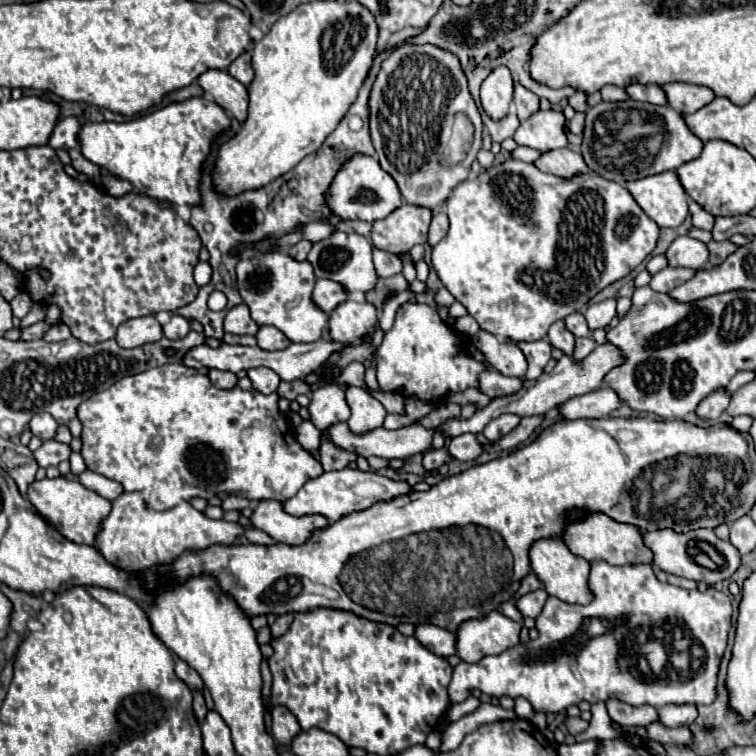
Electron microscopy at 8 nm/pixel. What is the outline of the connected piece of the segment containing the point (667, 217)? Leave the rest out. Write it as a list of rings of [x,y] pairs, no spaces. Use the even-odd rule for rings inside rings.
[[[664,171],[638,181],[628,181],[626,189],[644,213],[658,223],[658,227],[678,227],[688,217],[690,199],[686,197],[676,171]]]

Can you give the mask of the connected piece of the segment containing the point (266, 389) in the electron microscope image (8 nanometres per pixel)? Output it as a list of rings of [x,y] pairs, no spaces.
[[[268,367],[248,369],[248,377],[250,377],[254,389],[264,393],[264,395],[274,393],[278,389],[278,385],[280,385],[280,377],[272,369],[268,369]]]

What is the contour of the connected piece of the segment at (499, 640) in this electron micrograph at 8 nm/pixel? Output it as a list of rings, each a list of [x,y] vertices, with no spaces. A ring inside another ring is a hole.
[[[490,611],[482,619],[464,621],[456,629],[456,655],[466,663],[476,663],[486,655],[498,655],[520,643],[520,623]]]

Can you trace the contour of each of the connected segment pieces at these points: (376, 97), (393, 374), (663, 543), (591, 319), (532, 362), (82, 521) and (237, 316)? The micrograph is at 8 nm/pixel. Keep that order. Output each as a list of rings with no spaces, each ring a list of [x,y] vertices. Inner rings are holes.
[[[404,43],[392,49],[390,57],[382,61],[382,69],[370,91],[370,135],[382,169],[394,177],[406,203],[434,209],[470,175],[476,149],[470,151],[470,157],[464,159],[464,163],[452,167],[438,165],[434,155],[442,119],[458,111],[470,117],[476,133],[482,131],[476,101],[468,91],[466,75],[454,53],[446,53],[446,49],[438,49],[436,45]]]
[[[404,303],[396,311],[394,327],[384,335],[384,341],[376,355],[376,371],[378,371],[378,383],[382,391],[400,391],[408,397],[418,397],[422,401],[438,405],[450,391],[466,391],[468,387],[478,387],[478,373],[482,373],[486,367],[484,363],[468,357],[462,351],[464,339],[458,335],[458,331],[450,329],[438,315],[436,309],[422,305],[422,303]]]
[[[658,529],[658,531],[640,531],[642,533],[642,541],[644,545],[654,553],[654,565],[660,567],[662,571],[666,573],[672,573],[672,575],[680,575],[680,577],[686,577],[686,579],[694,579],[694,581],[704,581],[708,585],[716,585],[720,581],[726,581],[730,579],[730,575],[740,567],[740,553],[738,549],[734,549],[734,545],[730,541],[722,541],[714,535],[712,529],[696,529],[696,531],[690,531],[690,533],[674,533],[674,529]],[[706,535],[714,535],[714,547],[716,551],[722,555],[724,559],[724,567],[716,569],[716,571],[710,571],[702,565],[698,565],[690,555],[688,555],[688,541],[692,539],[704,539]]]
[[[606,299],[606,301],[594,303],[584,313],[584,317],[588,321],[588,327],[592,331],[598,329],[598,327],[610,325],[610,321],[614,319],[614,315],[616,315],[616,299]]]
[[[540,339],[532,343],[518,343],[518,347],[524,351],[528,363],[526,379],[538,379],[550,359],[550,343]]]
[[[56,477],[56,479],[42,479],[42,481],[34,481],[28,487],[26,493],[28,501],[34,505],[34,509],[58,531],[62,533],[66,539],[74,541],[74,543],[86,543],[86,545],[94,545],[96,533],[100,529],[100,521],[110,513],[110,501],[100,497],[98,493],[86,489],[84,485],[80,485],[76,479],[66,479],[66,477]]]
[[[240,303],[232,307],[224,319],[224,331],[234,333],[234,335],[256,335],[258,325],[250,317],[250,309]]]

